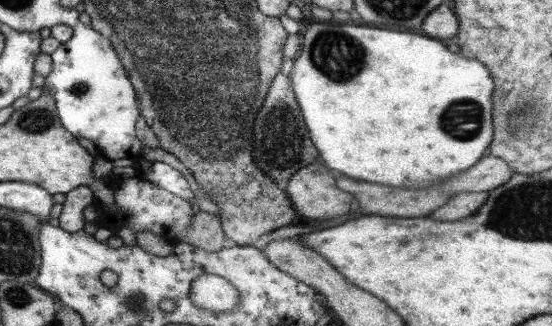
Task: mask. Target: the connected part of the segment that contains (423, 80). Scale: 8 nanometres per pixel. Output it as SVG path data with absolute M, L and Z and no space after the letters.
M317 22L302 30L300 33L301 45L299 56L293 61L290 73L287 75L291 81L291 87L299 103L301 115L305 119L305 125L309 129L309 139L313 141L315 149L319 151L319 159L325 161L327 167L359 181L369 183L383 183L393 187L425 187L431 181L437 181L441 177L453 175L457 171L463 171L477 163L486 153L487 145L491 141L491 75L489 71L473 61L463 59L456 52L445 48L439 40L427 39L413 33L397 33L397 31L385 31L385 29L371 29L371 27L355 27L355 25L343 25L337 22Z

